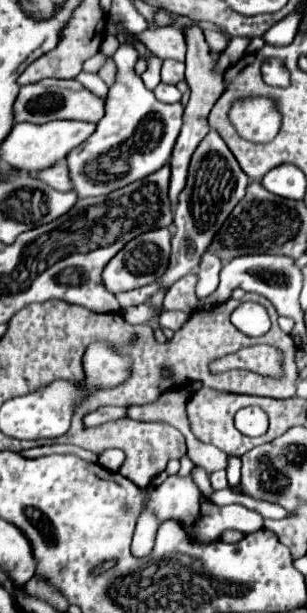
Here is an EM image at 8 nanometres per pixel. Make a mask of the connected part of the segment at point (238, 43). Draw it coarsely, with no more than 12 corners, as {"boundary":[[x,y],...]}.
{"boundary":[[232,37],[218,61],[226,71],[244,55],[252,39]]}

